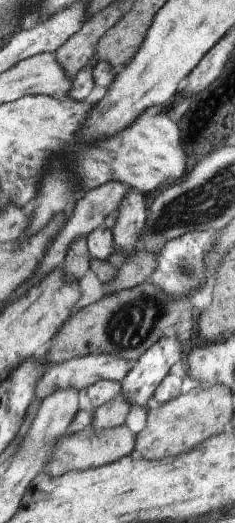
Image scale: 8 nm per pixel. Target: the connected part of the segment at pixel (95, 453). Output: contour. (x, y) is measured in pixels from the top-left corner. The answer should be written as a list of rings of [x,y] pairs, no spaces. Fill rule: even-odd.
[[[87,425],[83,430],[74,433],[68,433],[65,430],[65,433],[59,436],[59,440],[55,440],[53,454],[45,462],[41,473],[45,472],[51,478],[57,478],[72,470],[87,470],[109,464],[122,456],[133,454],[134,438],[135,434],[125,425],[99,430],[97,428],[93,429],[92,425]]]

